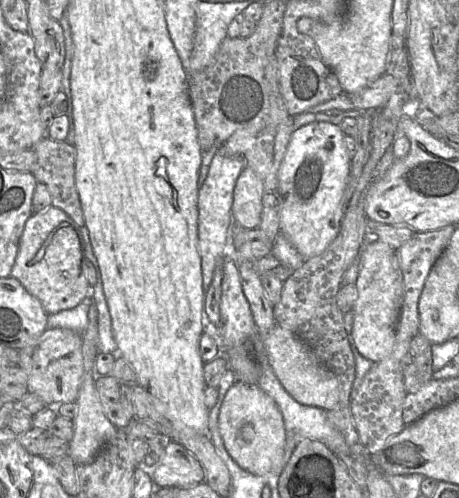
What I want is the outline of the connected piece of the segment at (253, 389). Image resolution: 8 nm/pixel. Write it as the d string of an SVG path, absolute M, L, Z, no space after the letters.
M237 380L230 387L220 408L218 426L225 449L243 470L261 476L281 466L286 444L284 420L274 400L257 384Z

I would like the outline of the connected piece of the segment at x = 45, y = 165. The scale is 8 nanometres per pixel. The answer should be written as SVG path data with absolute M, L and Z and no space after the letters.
M45 135L34 145L33 150L37 156L33 176L37 182L46 185L52 206L64 211L78 227L84 227L84 216L75 185L76 151L74 146L65 141L52 140Z

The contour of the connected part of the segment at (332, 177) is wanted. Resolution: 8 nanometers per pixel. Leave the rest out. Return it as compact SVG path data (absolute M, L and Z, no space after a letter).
M312 122L292 133L278 175L280 231L304 259L321 254L337 236L350 181L350 159L339 125Z

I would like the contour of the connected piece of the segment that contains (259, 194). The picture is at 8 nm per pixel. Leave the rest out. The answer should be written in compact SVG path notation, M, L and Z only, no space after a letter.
M245 165L234 188L232 207L234 220L241 228L251 230L260 225L264 191L262 180Z

